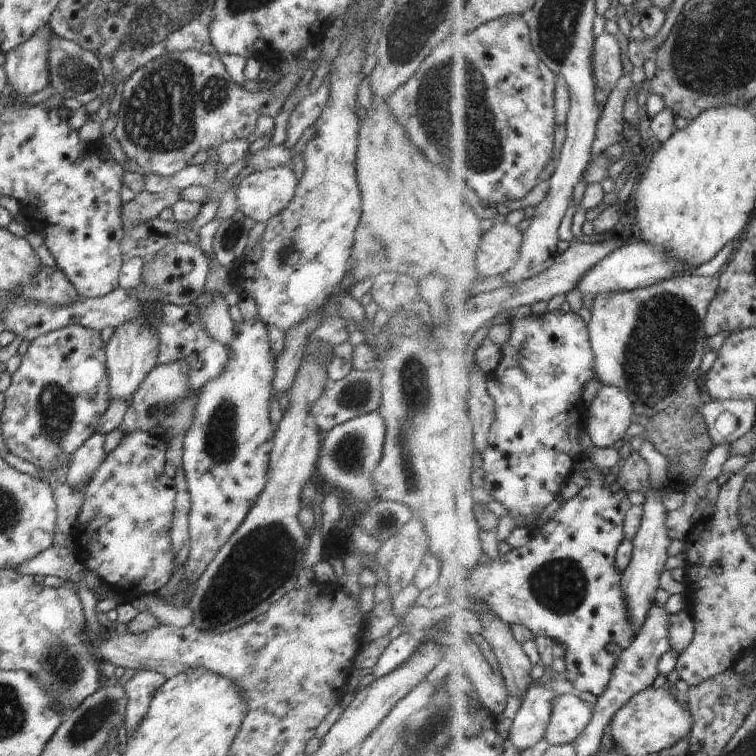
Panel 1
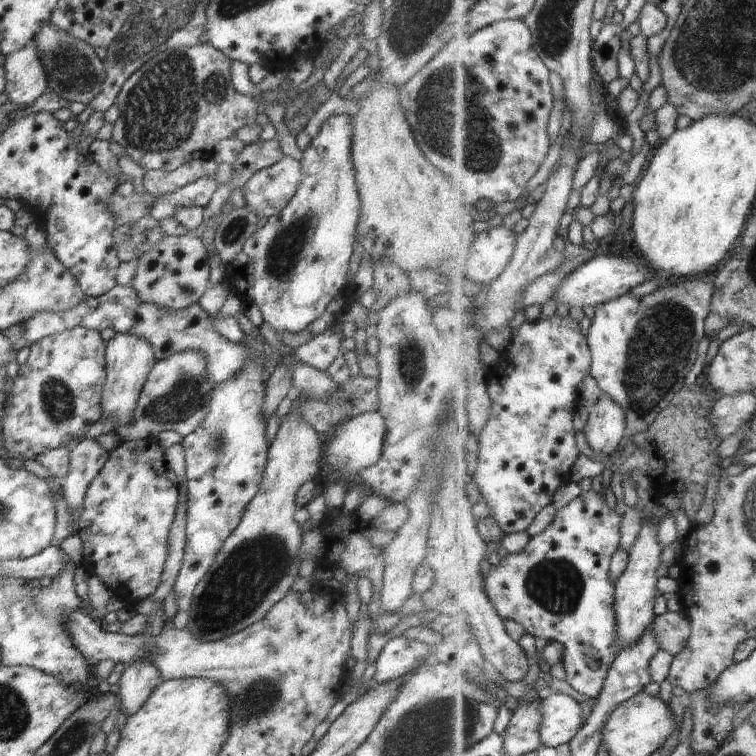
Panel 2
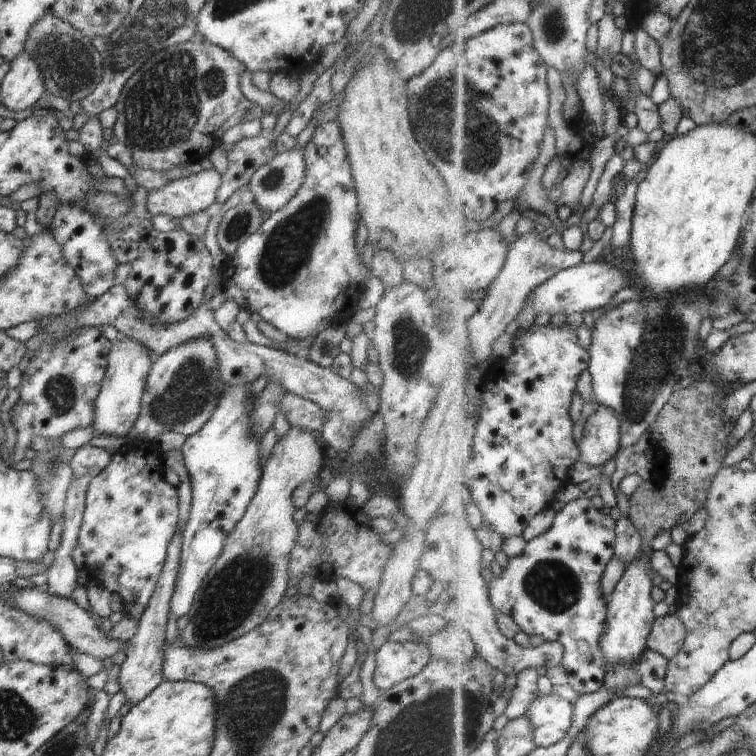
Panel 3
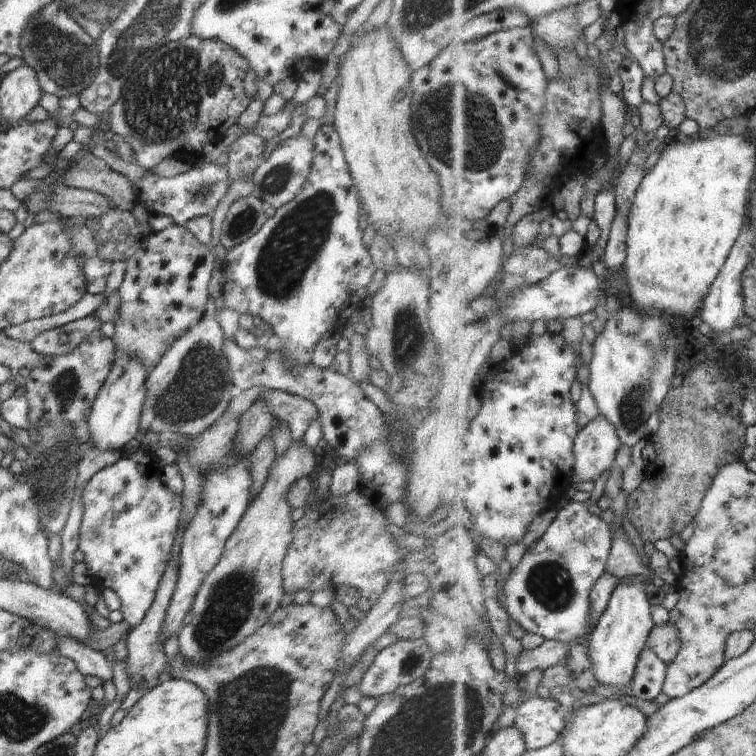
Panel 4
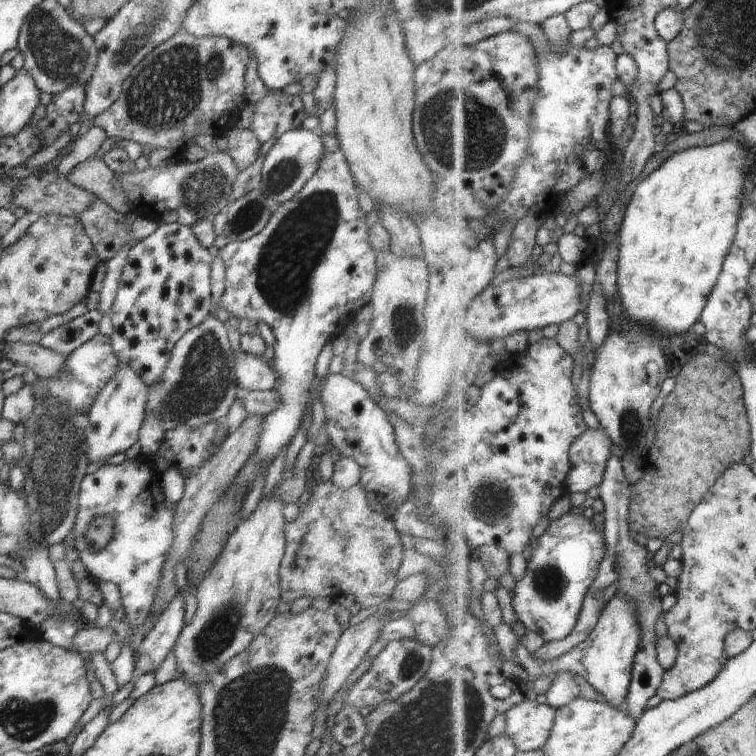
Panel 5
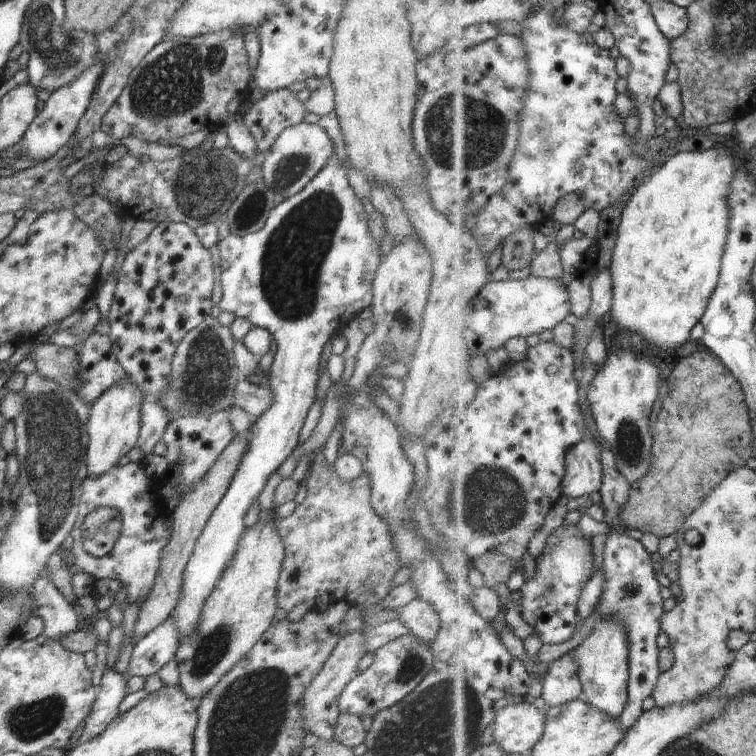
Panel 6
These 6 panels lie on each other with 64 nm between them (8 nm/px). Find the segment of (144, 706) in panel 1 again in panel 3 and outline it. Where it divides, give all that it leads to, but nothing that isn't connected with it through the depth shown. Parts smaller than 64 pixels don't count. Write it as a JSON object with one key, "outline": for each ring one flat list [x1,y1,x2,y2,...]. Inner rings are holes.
{"outline":[[176,528,176,532,174,532,174,536,169,542,166,560,158,578,156,590,152,594,146,610,139,618,138,632,128,641,130,650,128,650,126,659,122,663,118,674,117,681,120,685,120,690,124,692,126,703,129,703,130,706,136,706,138,702,142,702,164,680,162,648,164,648,166,641,166,622,181,557,182,534,180,530,180,528]]}

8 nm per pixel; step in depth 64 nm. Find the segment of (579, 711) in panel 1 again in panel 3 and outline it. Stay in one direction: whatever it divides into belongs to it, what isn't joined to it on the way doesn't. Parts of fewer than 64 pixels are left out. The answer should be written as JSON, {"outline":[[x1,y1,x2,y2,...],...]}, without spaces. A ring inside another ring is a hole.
{"outline":[[541,695,526,712,534,726,538,747,551,747,568,736,574,718,574,702,558,695]]}

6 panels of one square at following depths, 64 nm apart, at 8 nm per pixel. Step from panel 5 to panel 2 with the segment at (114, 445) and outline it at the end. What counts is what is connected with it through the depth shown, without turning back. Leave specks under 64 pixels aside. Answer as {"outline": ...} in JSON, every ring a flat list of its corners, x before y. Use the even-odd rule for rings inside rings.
{"outline":[[116,333,106,344,105,371,106,378,100,406,102,406,102,418,104,420,114,420,115,428,126,424,134,416,136,400,152,366,156,364,154,348,146,342,146,338,138,338,136,334]]}

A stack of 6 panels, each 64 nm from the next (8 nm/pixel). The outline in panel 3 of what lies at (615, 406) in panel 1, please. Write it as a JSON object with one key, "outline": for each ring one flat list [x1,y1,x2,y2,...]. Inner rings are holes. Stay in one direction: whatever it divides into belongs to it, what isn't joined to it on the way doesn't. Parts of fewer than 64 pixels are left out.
{"outline":[[599,404,598,410,588,418,580,442,582,458,590,466,604,466,616,459,623,444,623,423,616,410]]}

